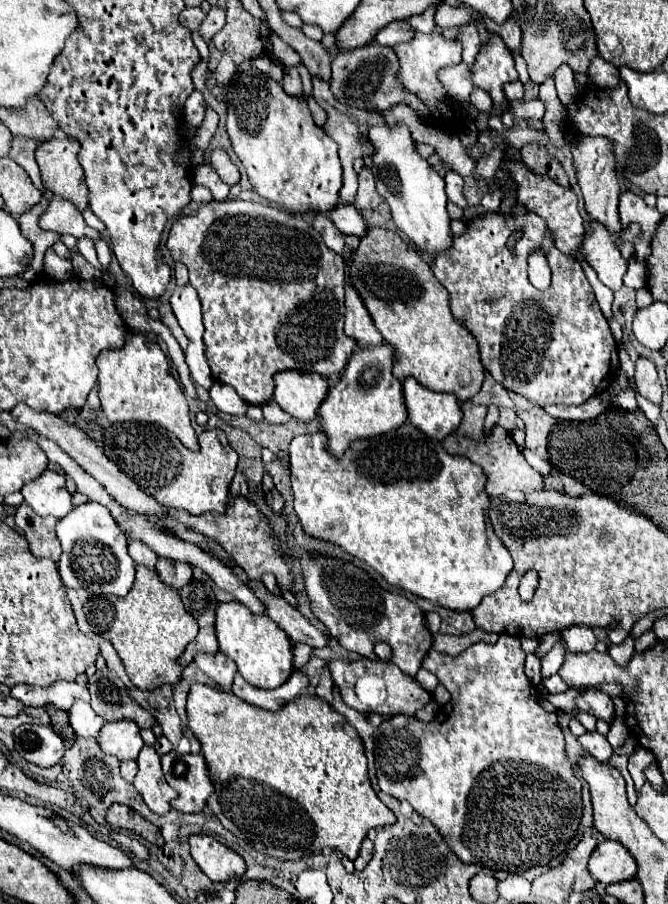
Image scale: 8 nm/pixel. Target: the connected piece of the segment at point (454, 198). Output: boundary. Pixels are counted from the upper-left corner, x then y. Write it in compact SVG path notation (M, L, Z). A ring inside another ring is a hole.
M448 170L446 176L446 194L448 194L448 200L454 202L456 206L460 208L466 208L466 198L462 196L462 176L456 174L454 170Z

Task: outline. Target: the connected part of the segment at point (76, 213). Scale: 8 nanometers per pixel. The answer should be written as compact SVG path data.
M52 196L48 200L48 208L40 216L38 224L40 224L40 228L52 230L58 234L70 234L74 238L90 238L94 242L100 240L100 232L88 228L82 218L82 212L64 198Z

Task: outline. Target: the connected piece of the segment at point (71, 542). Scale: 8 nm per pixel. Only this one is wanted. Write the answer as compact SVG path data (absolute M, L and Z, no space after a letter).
M86 502L58 520L56 536L62 544L58 572L64 586L74 590L92 590L98 594L126 596L134 584L134 560L128 554L126 534L110 516L110 510L98 502Z

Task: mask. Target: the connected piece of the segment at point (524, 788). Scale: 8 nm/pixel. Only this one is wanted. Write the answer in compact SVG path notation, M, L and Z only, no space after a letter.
M502 634L500 640L496 644L488 644L488 642L476 642L470 648L466 648L460 656L450 658L446 654L434 652L430 650L422 662L422 666L426 670L430 670L432 674L438 676L440 684L446 686L446 690L450 692L450 702L446 706L442 706L436 714L438 720L430 720L430 722L422 722L416 720L414 716L408 718L404 714L386 718L378 730L376 730L376 776L378 776L378 786L382 792L398 798L398 800L406 800L414 806L414 810L418 814L422 814L424 818L428 818L442 834L444 842L448 842L448 846L452 846L454 854L462 860L462 862L474 862L474 864L482 864L490 870L508 870L508 872L522 872L534 866L548 866L548 862L558 856L560 852L566 850L568 842L574 838L578 824L580 824L580 816L582 816L582 784L580 780L574 776L572 764L566 758L564 752L564 736L562 730L558 726L558 718L556 718L556 708L530 684L530 680L524 674L524 658L526 652L520 646L520 640L516 636L510 634Z

